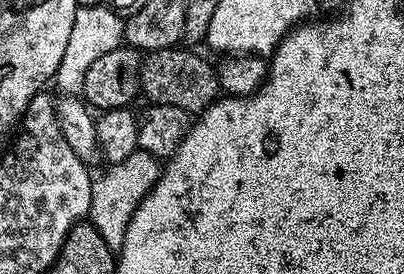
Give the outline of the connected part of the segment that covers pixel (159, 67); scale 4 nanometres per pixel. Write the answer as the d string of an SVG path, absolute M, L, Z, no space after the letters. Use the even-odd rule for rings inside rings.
M177 46L147 53L141 59L139 82L141 95L149 103L178 106L190 114L199 114L221 93L217 69L193 49Z

